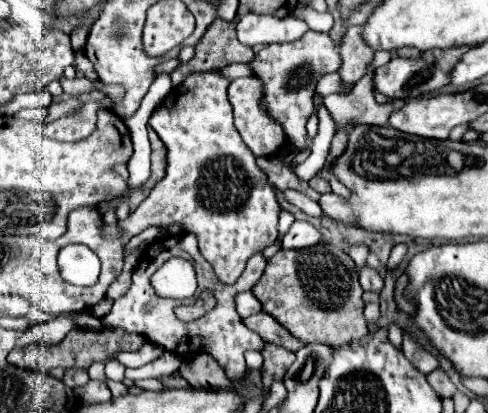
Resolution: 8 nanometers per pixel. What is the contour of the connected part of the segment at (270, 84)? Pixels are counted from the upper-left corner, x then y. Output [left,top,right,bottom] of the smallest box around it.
[248,30,340,150]

